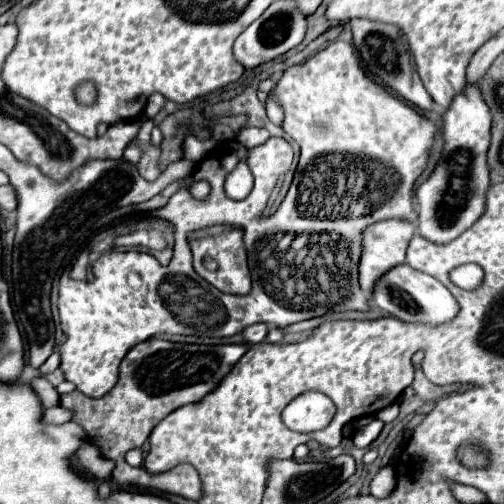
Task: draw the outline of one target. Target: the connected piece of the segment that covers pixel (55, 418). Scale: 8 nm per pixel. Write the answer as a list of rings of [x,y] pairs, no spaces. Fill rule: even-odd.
[[[55,406],[55,408],[49,408],[45,410],[43,414],[43,422],[49,422],[49,424],[65,424],[73,418],[73,412],[63,408],[63,406]]]

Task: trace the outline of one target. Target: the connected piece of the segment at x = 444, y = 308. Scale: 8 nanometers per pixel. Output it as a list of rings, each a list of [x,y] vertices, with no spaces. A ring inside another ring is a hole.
[[[407,264],[391,268],[375,286],[373,290],[373,300],[375,304],[389,312],[395,318],[407,320],[407,322],[419,322],[419,324],[429,324],[429,326],[439,326],[443,322],[449,322],[457,316],[459,304],[453,298],[453,294],[433,276],[423,274],[419,270],[409,268]]]

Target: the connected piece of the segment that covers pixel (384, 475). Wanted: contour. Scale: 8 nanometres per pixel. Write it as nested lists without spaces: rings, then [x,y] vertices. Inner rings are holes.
[[[383,466],[375,474],[375,478],[371,480],[371,494],[375,498],[387,498],[395,490],[395,484],[397,484],[397,480],[395,480],[393,468],[391,466]]]

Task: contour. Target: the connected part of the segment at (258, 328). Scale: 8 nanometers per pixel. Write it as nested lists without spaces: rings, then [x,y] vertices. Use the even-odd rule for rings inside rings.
[[[253,324],[253,326],[247,326],[241,334],[243,334],[247,344],[259,344],[259,342],[265,340],[267,332],[269,332],[267,324]]]

